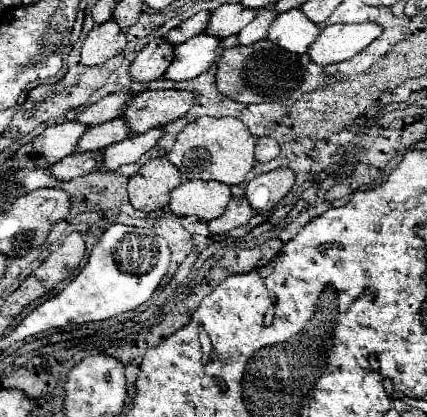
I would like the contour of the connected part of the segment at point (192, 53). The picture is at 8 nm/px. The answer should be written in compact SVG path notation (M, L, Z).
M201 34L197 38L191 38L189 42L175 46L173 62L169 64L163 78L175 82L197 78L213 64L217 46L219 46L219 38L213 38L209 34Z

